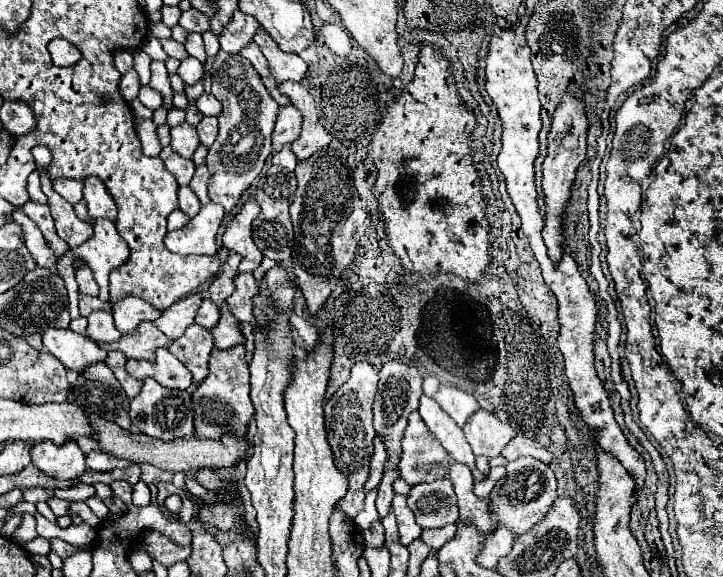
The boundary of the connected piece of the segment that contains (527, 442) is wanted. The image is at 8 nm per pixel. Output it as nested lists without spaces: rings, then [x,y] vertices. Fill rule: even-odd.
[[[518,434],[516,438],[512,438],[508,442],[508,446],[502,450],[502,456],[506,456],[508,460],[516,460],[520,456],[532,456],[532,458],[538,458],[542,462],[552,462],[552,454],[536,440],[524,436],[524,434]]]

